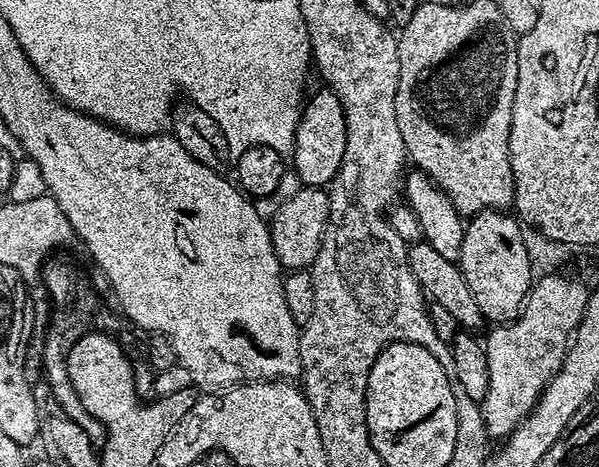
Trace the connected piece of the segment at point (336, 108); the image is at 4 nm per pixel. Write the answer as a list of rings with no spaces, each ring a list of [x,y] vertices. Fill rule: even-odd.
[[[321,88],[318,94],[310,93],[304,103],[301,119],[297,125],[297,135],[293,141],[293,153],[291,155],[291,166],[297,169],[298,183],[301,186],[328,187],[333,178],[339,172],[343,164],[343,152],[347,148],[347,120],[343,116],[343,104],[339,102],[339,96],[328,88]]]

